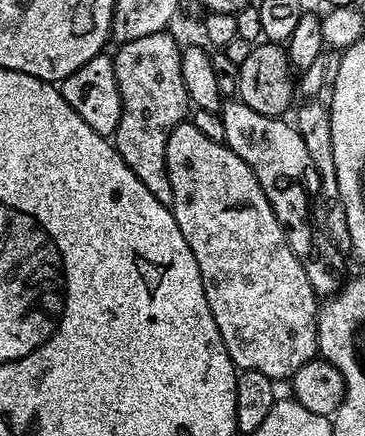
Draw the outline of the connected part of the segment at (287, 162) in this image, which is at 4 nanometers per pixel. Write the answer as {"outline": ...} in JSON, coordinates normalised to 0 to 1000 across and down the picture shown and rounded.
{"outline":[[[658,234],[619,236],[600,264],[616,291],[616,328],[636,349],[655,353],[655,362],[666,362],[666,372],[677,372],[677,381],[688,381],[721,445],[748,477],[753,500],[781,525],[781,550],[808,592],[819,592],[819,610],[830,610],[860,670],[879,683],[910,681],[940,651],[934,587],[918,562],[901,560],[893,569],[879,562],[868,523],[858,516],[858,484],[868,468],[847,443],[847,429],[863,413],[855,401],[836,404],[836,394],[847,399],[860,388],[833,317],[781,271],[723,266]]]}

